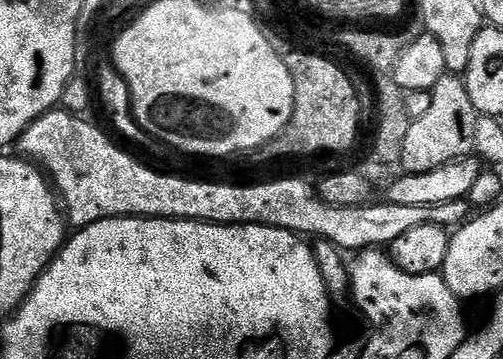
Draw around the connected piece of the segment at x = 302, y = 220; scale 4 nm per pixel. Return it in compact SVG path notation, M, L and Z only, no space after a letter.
M51 110L36 118L23 130L20 137L21 155L35 163L52 181L60 197L64 216L75 229L81 230L101 220L119 218L165 218L168 220L197 220L203 224L267 224L270 228L283 228L303 237L327 240L350 254L367 248L381 249L400 238L412 226L439 224L454 230L467 219L465 199L444 202L440 205L402 206L389 202L367 202L351 208L332 206L318 195L317 187L306 180L270 180L267 184L209 184L206 180L185 180L182 176L165 176L145 168L126 152L121 152L100 129L89 124L86 118L65 110Z

